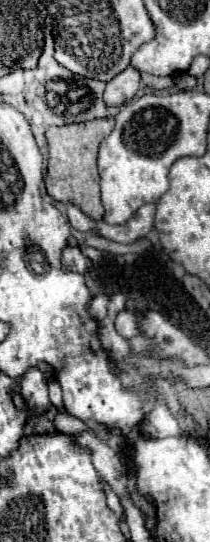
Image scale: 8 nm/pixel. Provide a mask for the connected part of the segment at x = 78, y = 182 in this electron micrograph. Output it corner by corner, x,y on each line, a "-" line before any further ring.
94,119
88,123
74,123
64,127
50,127
46,131
48,141
48,195
54,201
62,203
74,203
80,207
90,219
100,221
104,215
104,207
100,203
100,181
98,181
98,169
96,169
96,157
98,157
98,145
112,133
114,119

